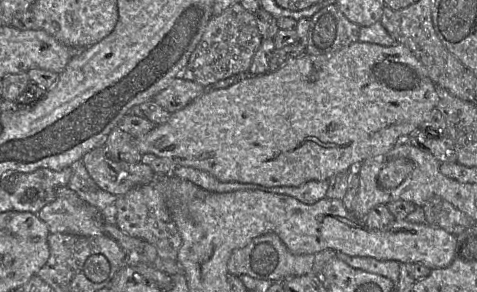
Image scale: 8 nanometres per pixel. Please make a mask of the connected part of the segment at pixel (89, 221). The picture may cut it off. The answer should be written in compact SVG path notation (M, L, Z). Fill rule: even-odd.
M56 197L45 205L38 217L47 225L50 234L100 236L104 234L103 221L94 207L74 205L65 198Z

